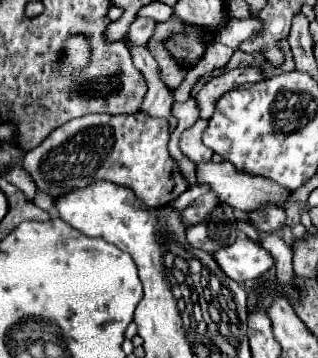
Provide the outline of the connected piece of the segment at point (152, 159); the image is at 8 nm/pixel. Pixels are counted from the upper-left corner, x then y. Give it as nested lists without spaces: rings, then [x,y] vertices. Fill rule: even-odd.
[[[146,112],[118,116],[88,114],[56,128],[24,156],[22,164],[32,174],[38,190],[44,190],[52,198],[96,180],[108,180],[132,188],[148,208],[160,208],[190,188],[178,160],[168,154],[168,138],[170,124],[166,118],[146,116]]]

